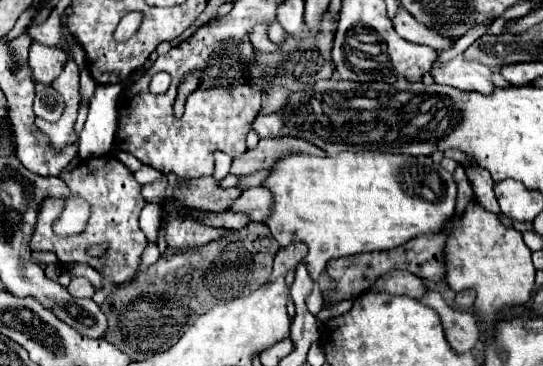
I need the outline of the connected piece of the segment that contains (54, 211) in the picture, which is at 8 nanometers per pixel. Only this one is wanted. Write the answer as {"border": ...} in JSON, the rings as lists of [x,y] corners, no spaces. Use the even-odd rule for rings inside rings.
{"border":[[[100,156],[100,160],[86,160],[80,162],[72,172],[62,172],[60,178],[68,184],[72,196],[86,198],[90,204],[90,218],[86,222],[86,228],[82,234],[74,236],[58,236],[52,230],[54,220],[64,212],[64,200],[44,200],[40,208],[40,220],[36,226],[36,232],[32,236],[32,250],[42,252],[54,252],[60,260],[60,264],[72,264],[72,262],[86,262],[92,268],[96,268],[100,274],[108,276],[112,282],[122,284],[134,278],[140,254],[146,248],[146,236],[138,228],[138,216],[144,208],[146,200],[140,194],[140,184],[134,180],[132,172],[114,156]],[[94,244],[108,244],[106,252],[102,256],[90,256],[88,250]]]}

